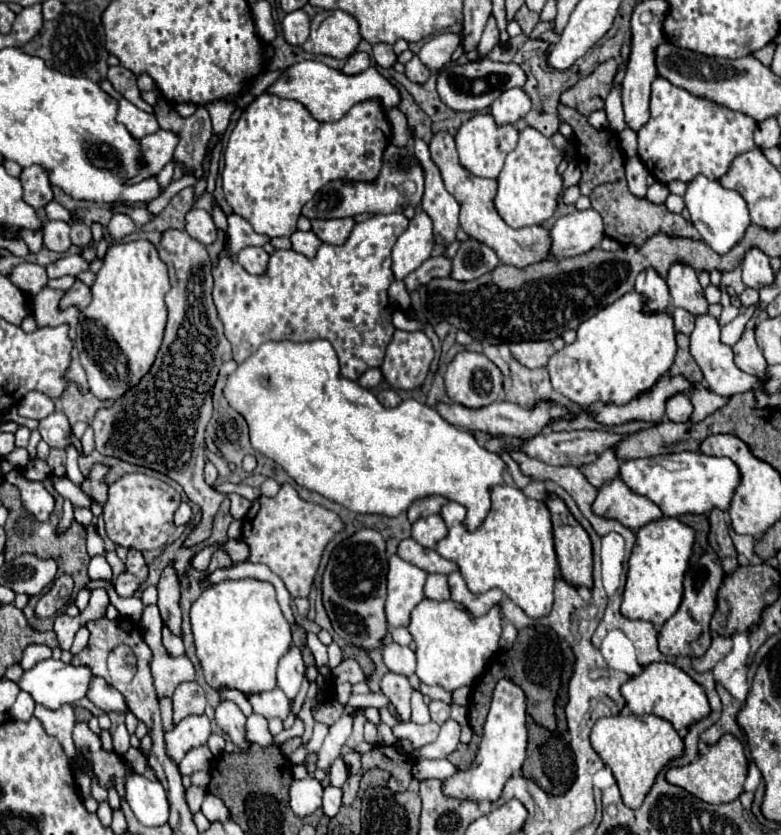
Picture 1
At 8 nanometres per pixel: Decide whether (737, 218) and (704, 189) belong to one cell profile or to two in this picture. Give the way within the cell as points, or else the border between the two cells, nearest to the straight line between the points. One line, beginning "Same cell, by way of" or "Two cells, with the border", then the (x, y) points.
Same cell, by way of (718, 207)

